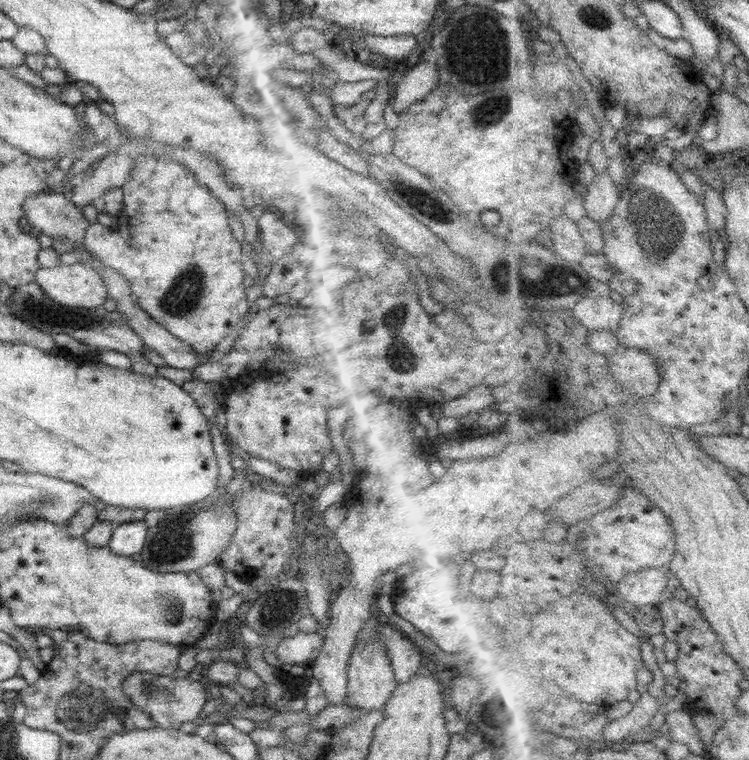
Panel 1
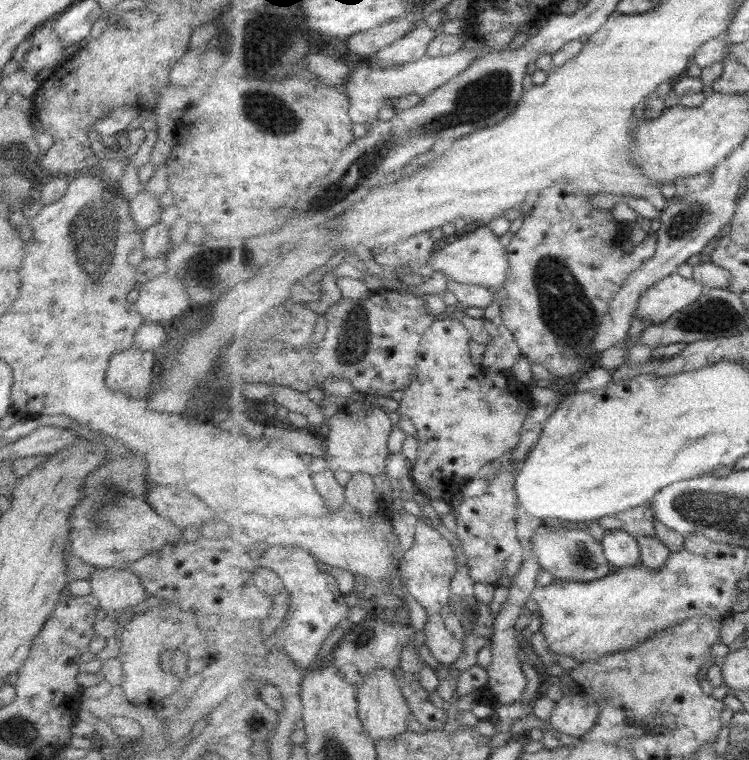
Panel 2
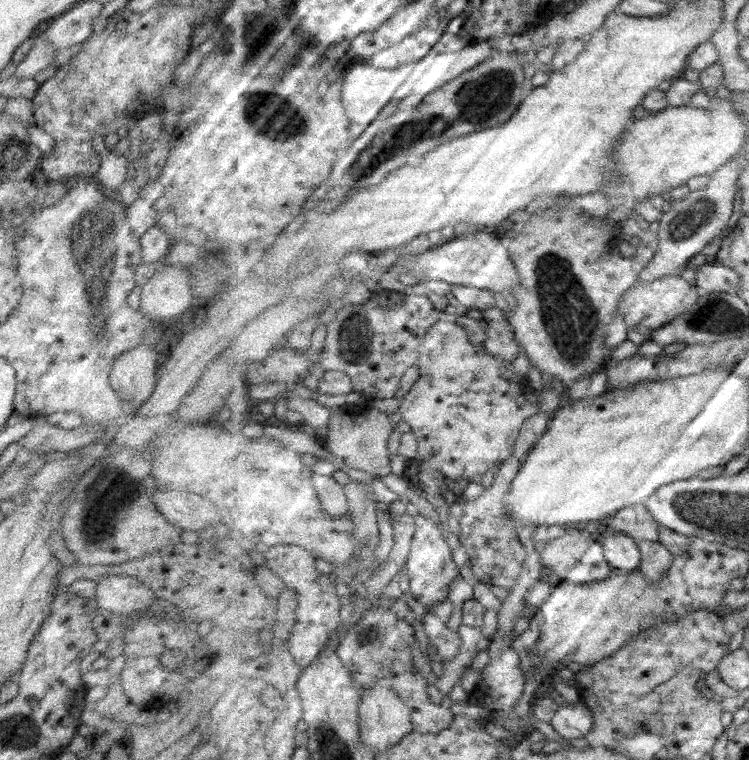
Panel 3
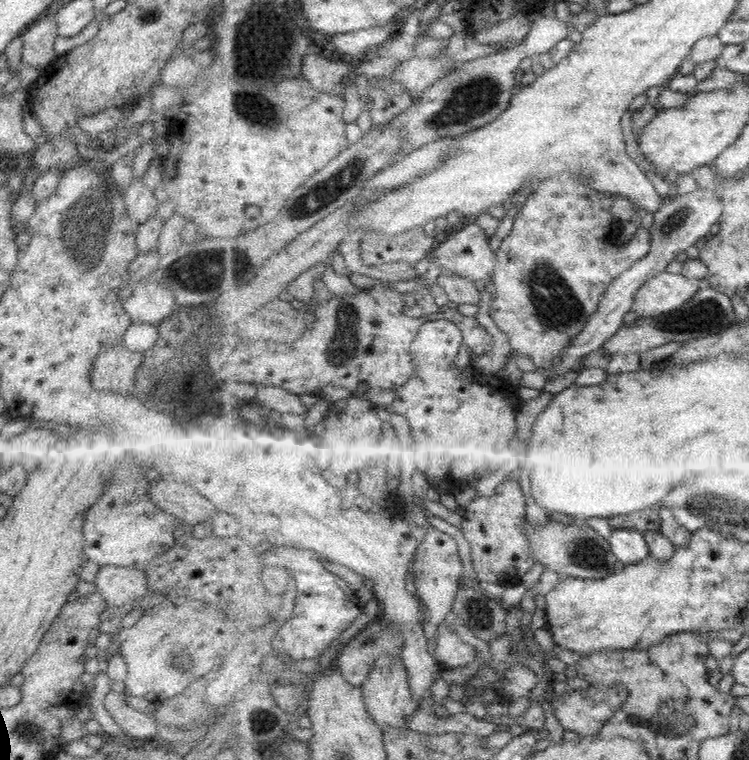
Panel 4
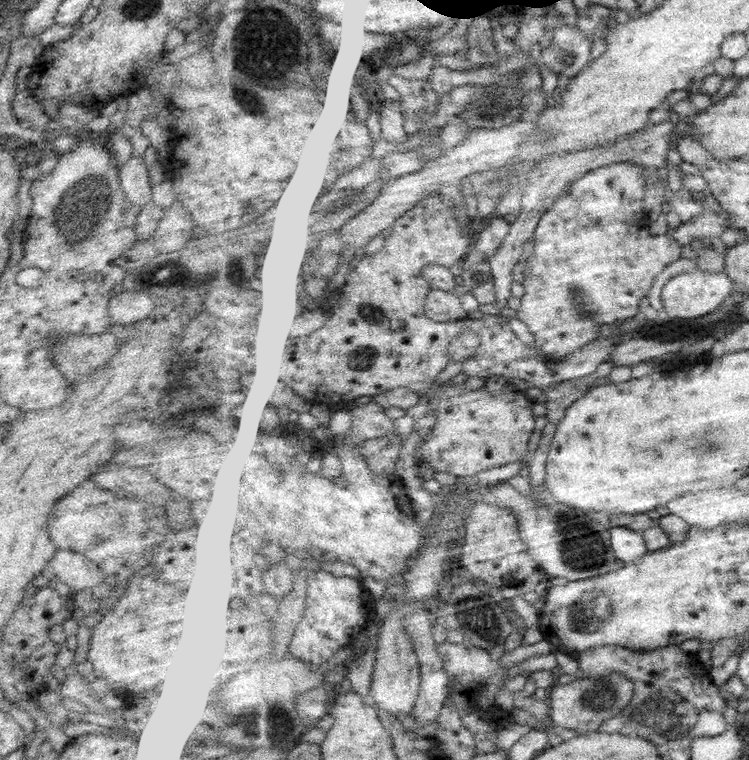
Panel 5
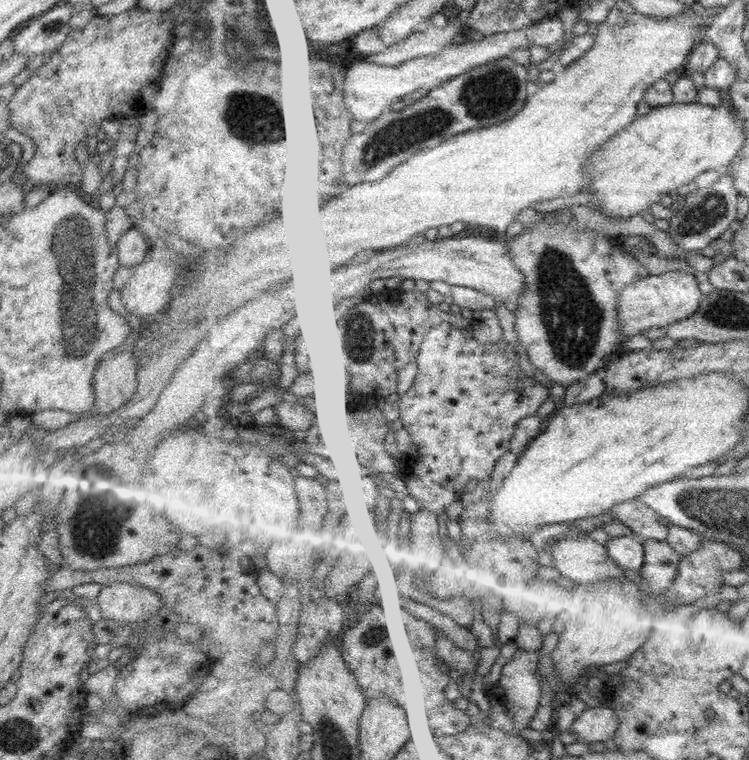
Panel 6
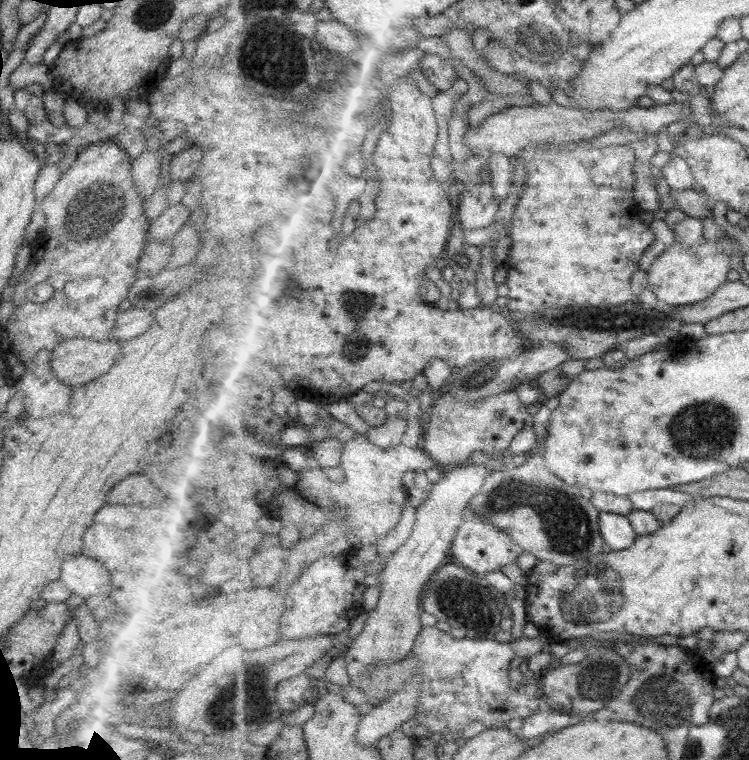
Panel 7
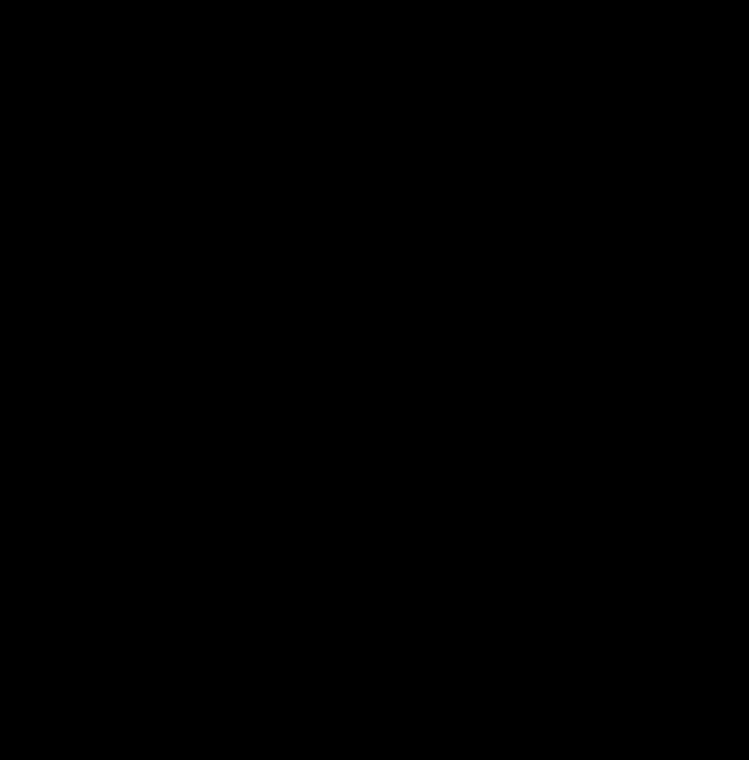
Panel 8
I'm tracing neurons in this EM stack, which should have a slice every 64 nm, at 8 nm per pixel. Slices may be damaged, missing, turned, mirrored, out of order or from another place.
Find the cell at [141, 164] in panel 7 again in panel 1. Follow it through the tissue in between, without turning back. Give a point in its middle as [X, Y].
[601, 197]

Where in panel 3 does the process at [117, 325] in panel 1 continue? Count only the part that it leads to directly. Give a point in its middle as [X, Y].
[719, 316]

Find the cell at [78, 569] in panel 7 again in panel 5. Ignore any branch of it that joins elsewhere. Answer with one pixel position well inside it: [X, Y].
[76, 571]

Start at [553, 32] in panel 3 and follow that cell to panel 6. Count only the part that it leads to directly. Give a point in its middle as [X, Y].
[594, 12]

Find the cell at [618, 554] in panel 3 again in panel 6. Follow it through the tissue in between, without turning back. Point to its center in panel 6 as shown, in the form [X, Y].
[631, 552]

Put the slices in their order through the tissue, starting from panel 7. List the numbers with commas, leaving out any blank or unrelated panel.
7, 5, 1, 4, 2, 3, 6

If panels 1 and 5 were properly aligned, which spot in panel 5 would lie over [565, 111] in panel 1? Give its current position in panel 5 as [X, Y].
[173, 103]

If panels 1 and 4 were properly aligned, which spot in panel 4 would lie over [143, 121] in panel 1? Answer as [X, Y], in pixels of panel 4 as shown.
[594, 126]

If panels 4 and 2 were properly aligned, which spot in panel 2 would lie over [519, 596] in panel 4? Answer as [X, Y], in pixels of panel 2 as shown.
[510, 596]

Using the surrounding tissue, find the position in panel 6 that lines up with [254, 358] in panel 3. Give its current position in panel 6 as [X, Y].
[227, 360]

